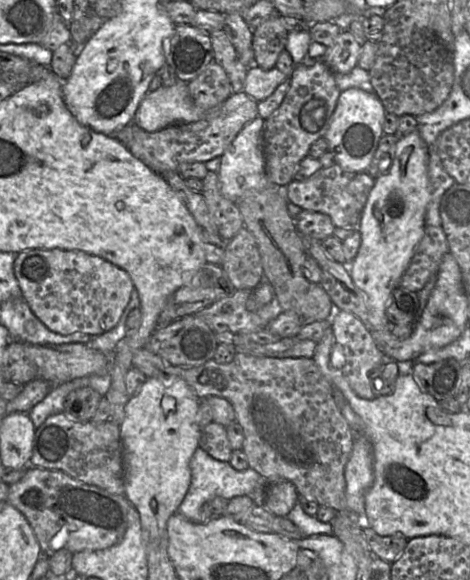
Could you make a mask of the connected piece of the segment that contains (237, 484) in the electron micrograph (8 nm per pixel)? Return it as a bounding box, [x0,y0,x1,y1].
[178,447,265,522]

